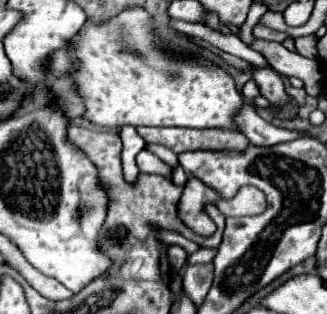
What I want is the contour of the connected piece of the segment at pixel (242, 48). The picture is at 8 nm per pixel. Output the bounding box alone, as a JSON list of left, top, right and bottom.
[170,19,268,67]

